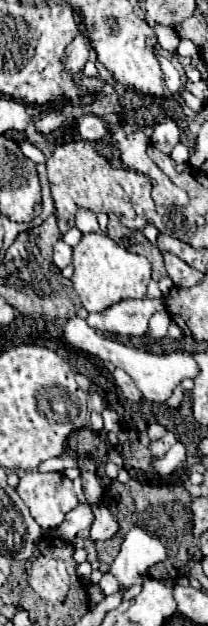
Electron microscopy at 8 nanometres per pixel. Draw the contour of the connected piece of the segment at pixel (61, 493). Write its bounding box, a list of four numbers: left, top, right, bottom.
[17,472,77,530]

